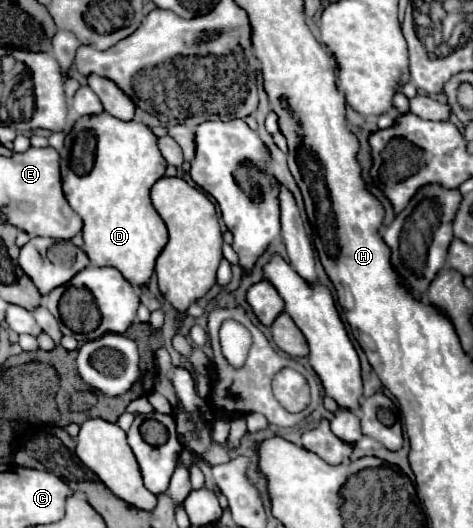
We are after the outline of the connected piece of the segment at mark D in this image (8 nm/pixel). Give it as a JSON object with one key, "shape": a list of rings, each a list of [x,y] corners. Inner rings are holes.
{"shape":[[[102,111],[98,113],[98,117],[76,119],[72,131],[66,135],[66,145],[60,157],[64,195],[70,207],[84,221],[84,251],[88,253],[90,261],[98,267],[116,267],[134,287],[146,285],[150,281],[150,275],[154,273],[156,257],[168,243],[166,225],[150,201],[152,185],[164,177],[164,171],[168,167],[158,149],[158,137],[140,121],[120,121]]]}

